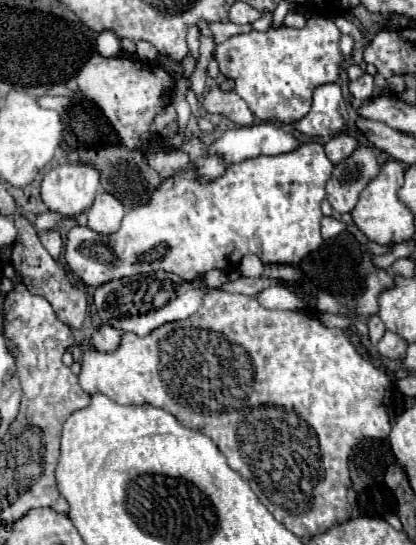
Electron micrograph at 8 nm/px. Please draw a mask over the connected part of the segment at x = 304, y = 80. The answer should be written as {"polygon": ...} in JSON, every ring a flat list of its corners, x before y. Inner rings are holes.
{"polygon":[[310,16,308,22,306,22,306,28,302,28,302,30,296,30,296,28,280,28,280,32,276,32,276,30,256,32,256,30,254,30,254,32,250,32,250,34,238,34,238,36,232,36,232,38,228,38,226,42,222,42,222,44,216,46,216,50,214,50,214,58,216,58,218,66,220,66,220,72,222,72,226,78,234,80,234,84,236,84,236,86,234,86,234,92,236,92,242,100,246,100,248,108,252,110,252,114,254,114,256,118,260,118,260,120,264,120,264,122,292,124,292,122,302,120,302,118,308,114,310,104,312,104,312,92,314,92,316,86,320,86,320,84,328,84,328,82,336,82,336,80,338,80,338,76,340,76,340,68,342,68,342,62,344,62,344,56,342,56,342,52,340,52,338,42,340,42,340,30,336,28,336,24,334,24,330,18,324,18,324,16]]}

